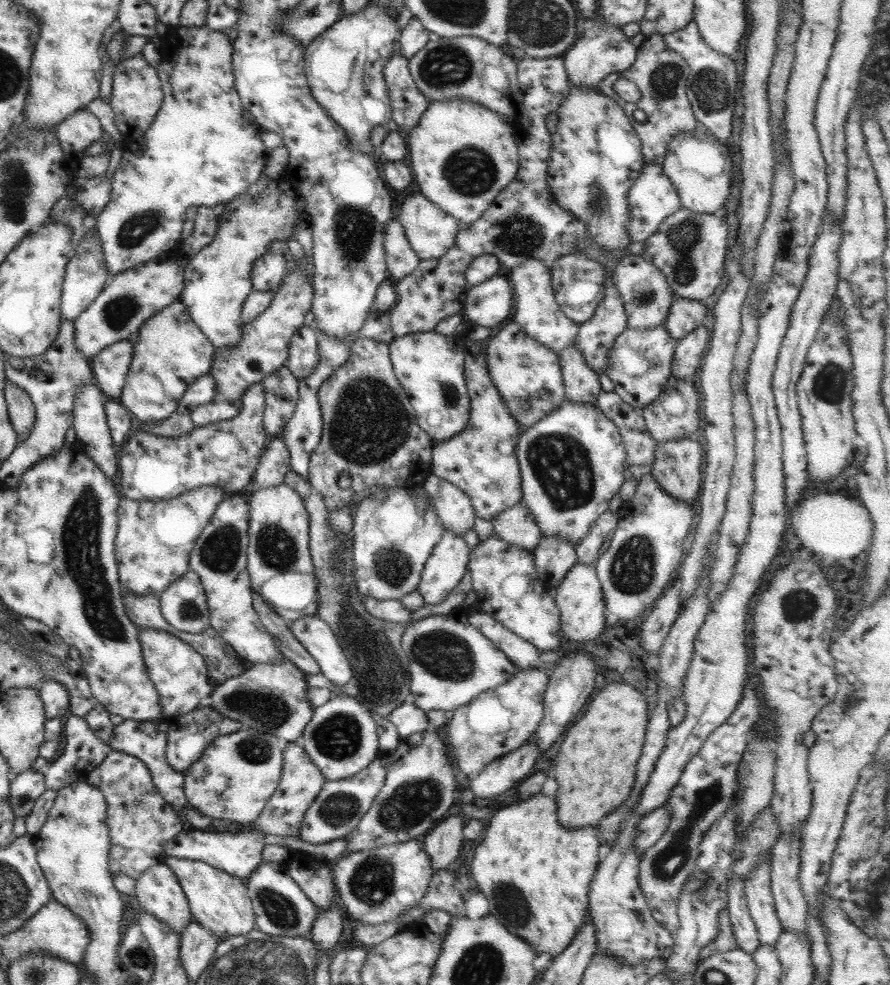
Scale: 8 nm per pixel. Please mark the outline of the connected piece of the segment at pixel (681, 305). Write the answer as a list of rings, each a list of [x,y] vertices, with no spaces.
[[[676,297],[663,326],[668,335],[678,341],[703,326],[707,308],[706,302]]]

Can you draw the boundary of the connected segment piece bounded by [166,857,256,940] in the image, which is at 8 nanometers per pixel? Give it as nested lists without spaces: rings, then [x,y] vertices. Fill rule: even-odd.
[[[166,858],[166,865],[177,876],[189,902],[191,916],[204,929],[212,931],[220,940],[249,934],[255,929],[255,914],[247,885],[240,878],[204,862],[191,859]]]

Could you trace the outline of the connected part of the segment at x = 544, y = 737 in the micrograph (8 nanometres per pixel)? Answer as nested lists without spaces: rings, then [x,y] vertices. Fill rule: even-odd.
[[[572,652],[572,654],[568,654],[568,658],[562,658],[558,666],[549,670],[548,686],[543,698],[546,715],[533,734],[542,753],[548,750],[548,746],[552,746],[556,742],[556,738],[564,732],[562,728],[566,728],[576,718],[576,714],[582,710],[584,702],[588,700],[588,696],[592,694],[594,684],[596,684],[594,670],[596,670],[596,664],[592,662],[592,658],[588,658],[586,652],[582,652],[582,654]]]

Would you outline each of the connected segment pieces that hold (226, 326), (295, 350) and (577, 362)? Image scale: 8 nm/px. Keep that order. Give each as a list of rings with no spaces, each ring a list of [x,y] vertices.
[[[292,175],[271,179],[257,196],[240,193],[227,202],[219,216],[214,240],[188,259],[184,269],[184,290],[180,296],[192,321],[208,337],[214,349],[236,347],[242,339],[240,318],[244,300],[253,291],[251,270],[254,261],[276,241],[287,242],[294,235],[298,218],[309,222],[308,208],[299,190],[299,181]]]
[[[303,327],[297,330],[290,340],[288,351],[289,356],[283,365],[290,370],[292,376],[296,376],[299,380],[308,378],[317,368],[318,344],[312,328]]]
[[[572,344],[560,352],[559,361],[565,387],[565,398],[580,404],[597,402],[601,392],[599,377],[584,361],[584,355],[576,349],[576,344]]]

